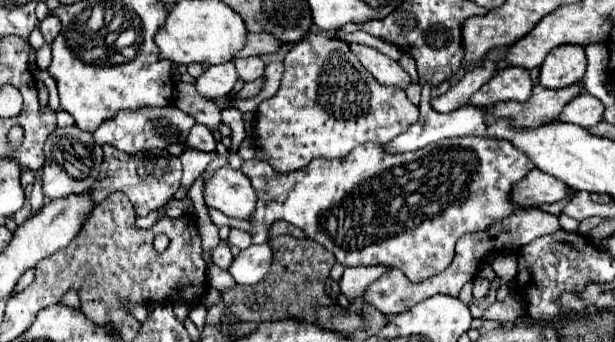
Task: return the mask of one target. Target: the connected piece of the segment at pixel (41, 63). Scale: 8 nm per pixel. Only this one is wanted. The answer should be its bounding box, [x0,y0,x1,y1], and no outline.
[37,44,51,70]

